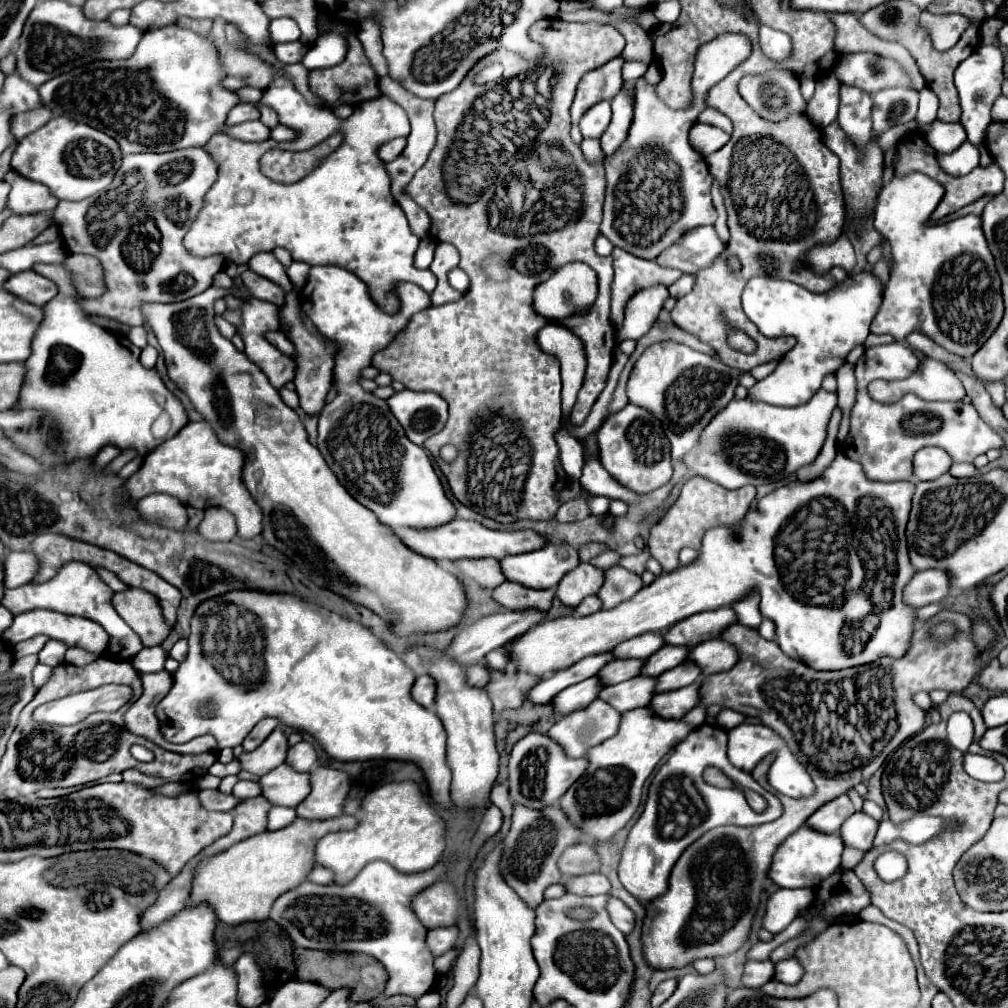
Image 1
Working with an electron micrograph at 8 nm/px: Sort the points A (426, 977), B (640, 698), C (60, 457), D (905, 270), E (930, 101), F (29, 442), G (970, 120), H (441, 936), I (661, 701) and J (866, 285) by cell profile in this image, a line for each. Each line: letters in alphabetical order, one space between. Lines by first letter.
A
B
C F
D
E
G
H
I
J

